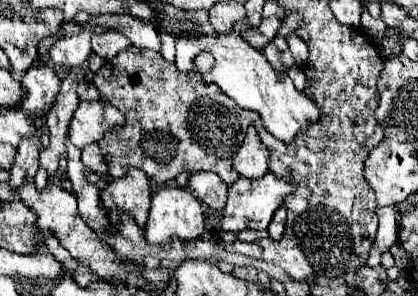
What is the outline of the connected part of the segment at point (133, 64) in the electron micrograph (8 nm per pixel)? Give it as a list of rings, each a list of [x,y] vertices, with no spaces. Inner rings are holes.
[[[131,47],[131,49],[127,49],[127,51],[121,51],[117,57],[113,57],[113,59],[109,59],[109,61],[105,61],[103,63],[103,67],[95,73],[95,79],[93,79],[93,85],[99,89],[99,93],[101,93],[101,99],[103,101],[107,101],[107,103],[111,103],[111,105],[115,105],[123,115],[127,115],[127,121],[123,123],[123,125],[117,125],[117,127],[113,127],[111,131],[107,131],[97,143],[99,143],[99,147],[101,147],[101,153],[103,153],[103,159],[105,159],[105,163],[107,163],[107,175],[109,175],[109,179],[119,179],[119,177],[123,177],[125,173],[127,173],[127,169],[129,167],[137,167],[137,169],[141,169],[141,171],[145,171],[147,175],[149,175],[149,179],[153,179],[155,183],[165,183],[165,181],[171,181],[171,179],[175,179],[179,173],[183,173],[183,171],[187,171],[187,173],[197,173],[197,171],[213,171],[213,173],[217,173],[227,185],[233,185],[237,179],[239,179],[239,173],[233,169],[233,155],[235,155],[235,151],[239,149],[239,145],[243,143],[243,135],[245,135],[245,131],[247,131],[247,127],[251,125],[251,123],[255,123],[255,121],[259,121],[259,115],[255,115],[253,111],[247,111],[247,109],[241,109],[235,101],[231,101],[227,95],[223,95],[223,91],[219,91],[219,87],[215,87],[213,83],[203,83],[201,79],[199,79],[199,73],[181,73],[177,67],[175,67],[175,63],[169,63],[169,61],[165,61],[163,57],[161,57],[161,53],[157,53],[157,51],[149,51],[149,49],[137,49],[137,47]]]

